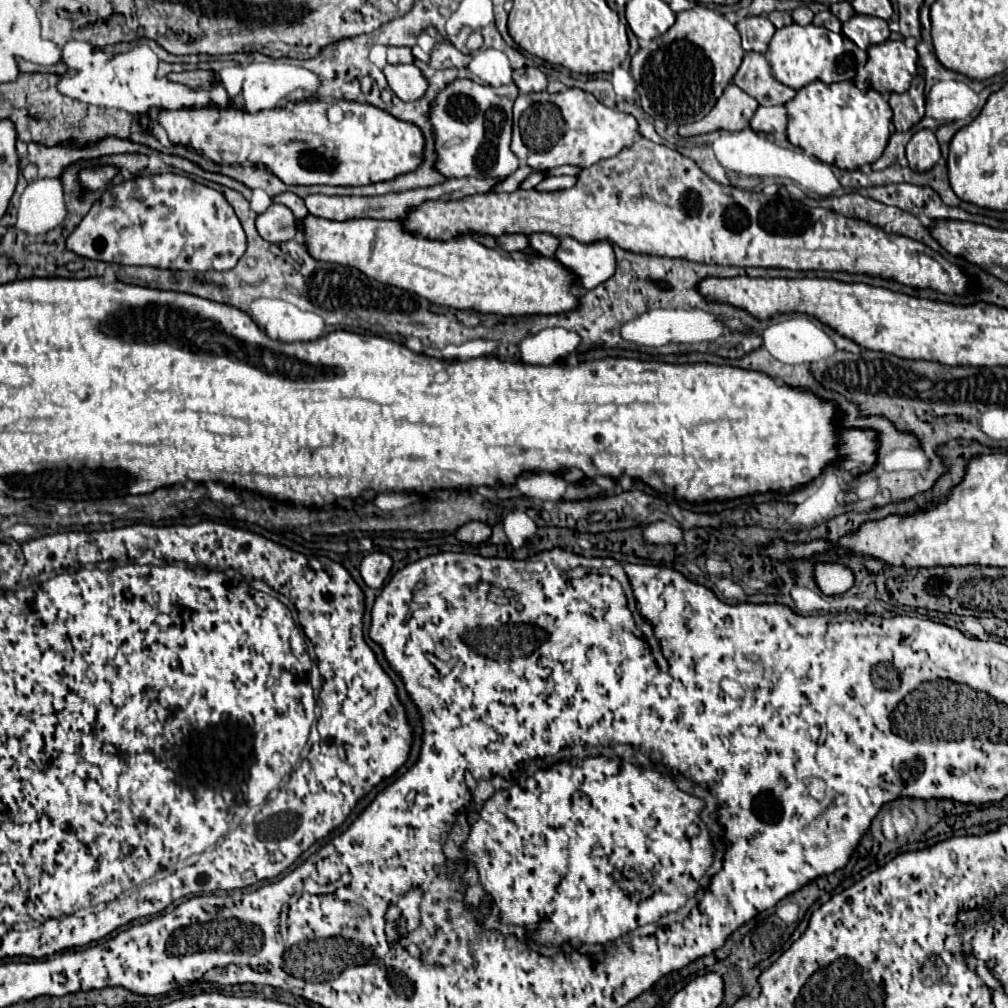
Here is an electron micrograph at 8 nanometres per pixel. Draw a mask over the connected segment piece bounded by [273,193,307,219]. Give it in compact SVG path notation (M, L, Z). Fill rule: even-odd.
M281 193L281 195L275 195L273 201L285 205L285 207L289 207L289 209L293 211L293 215L299 217L299 219L303 219L303 217L307 215L307 207L305 207L305 203L303 203L303 199L301 199L299 195L293 195L293 193Z

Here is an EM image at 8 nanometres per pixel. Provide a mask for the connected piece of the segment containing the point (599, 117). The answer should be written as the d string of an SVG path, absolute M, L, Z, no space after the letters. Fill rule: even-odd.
M567 89L553 95L547 91L527 93L519 95L513 105L511 151L533 171L547 171L561 165L591 167L629 147L637 135L637 121L631 115L605 107L581 89Z

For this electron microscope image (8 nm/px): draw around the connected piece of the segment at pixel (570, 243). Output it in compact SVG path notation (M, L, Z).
M565 237L561 239L553 259L577 275L575 285L581 289L593 289L615 273L615 255L609 241L579 243Z

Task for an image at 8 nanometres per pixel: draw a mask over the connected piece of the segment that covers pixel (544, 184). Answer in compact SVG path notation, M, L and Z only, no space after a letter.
M545 177L535 189L537 191L545 191L545 193L549 193L549 191L563 191L563 189L573 187L575 181L577 181L575 177Z

